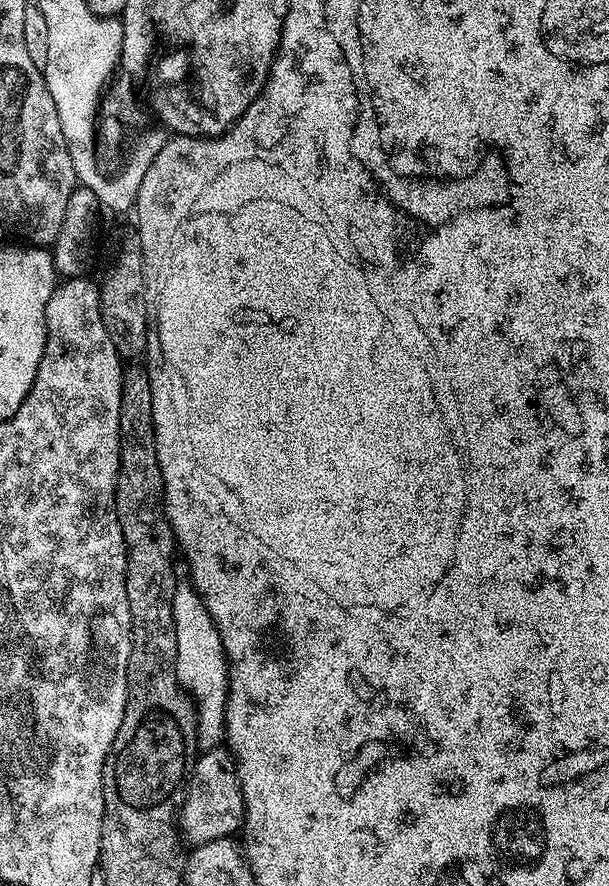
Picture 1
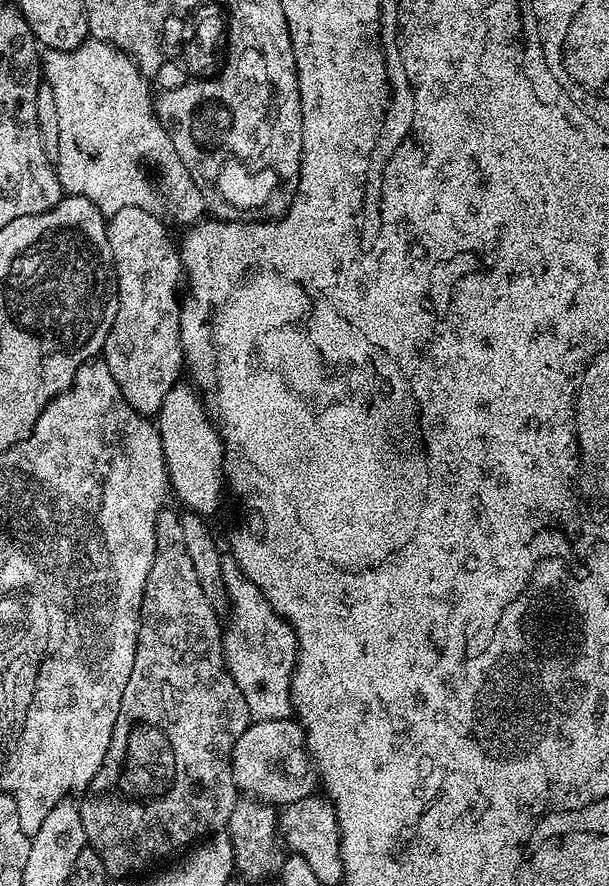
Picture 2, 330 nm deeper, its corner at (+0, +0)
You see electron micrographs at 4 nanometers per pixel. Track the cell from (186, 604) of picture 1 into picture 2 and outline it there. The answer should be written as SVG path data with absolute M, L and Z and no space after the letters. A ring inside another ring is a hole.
M231 554L222 555L222 582L228 591L230 615L222 632L224 646L224 666L232 675L238 690L246 698L249 717L256 720L286 720L293 715L292 673L296 671L296 631L291 628L284 617L278 615L264 597L264 592L254 586L252 580L242 574L238 562Z

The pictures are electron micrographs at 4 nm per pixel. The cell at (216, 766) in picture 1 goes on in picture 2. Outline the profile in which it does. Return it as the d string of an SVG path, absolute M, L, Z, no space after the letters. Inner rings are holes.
M292 718L249 723L232 751L232 777L241 793L273 806L293 804L318 788L318 773L308 755L304 729Z

